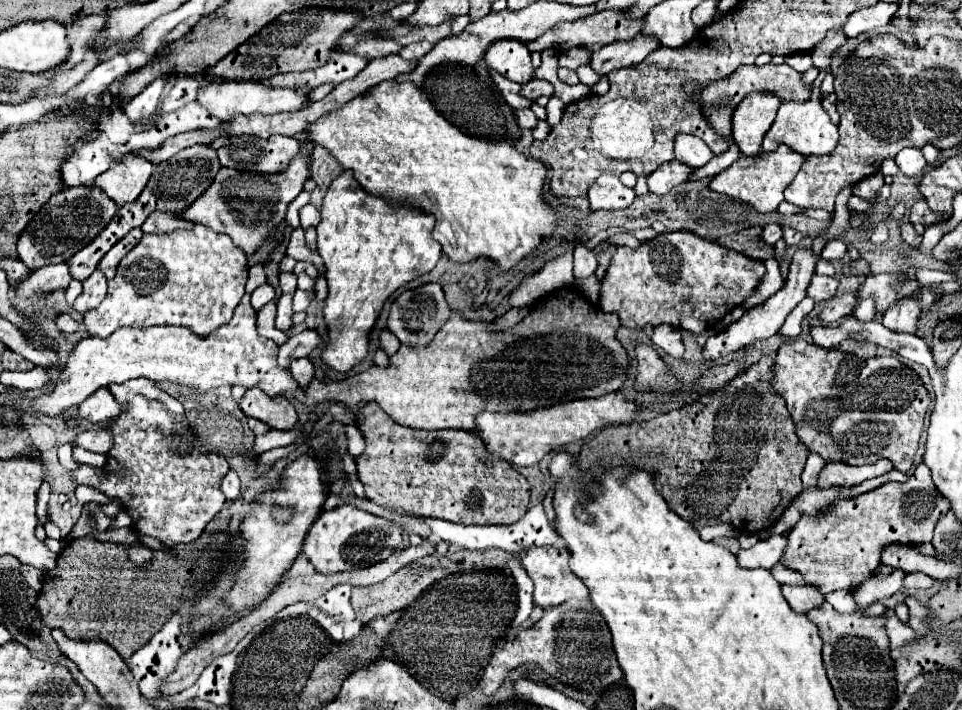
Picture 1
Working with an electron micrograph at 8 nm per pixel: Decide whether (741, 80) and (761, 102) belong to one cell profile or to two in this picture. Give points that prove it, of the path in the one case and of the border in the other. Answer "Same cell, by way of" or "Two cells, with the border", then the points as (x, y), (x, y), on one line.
Two cells, with the border (731, 138), (732, 115), (734, 109), (742, 102), (744, 97), (757, 92), (773, 93), (779, 97), (781, 102)

